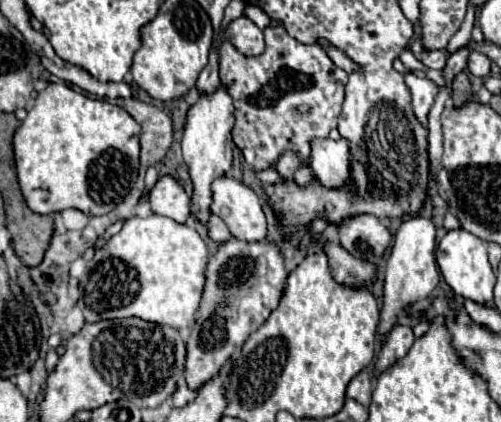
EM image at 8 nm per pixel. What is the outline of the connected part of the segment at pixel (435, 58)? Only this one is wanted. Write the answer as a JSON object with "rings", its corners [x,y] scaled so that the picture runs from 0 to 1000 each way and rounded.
{"rings":[[[826,97],[826,102],[818,107],[818,121],[822,121],[826,135],[838,140],[850,159],[870,164],[870,168],[878,168],[878,164],[890,154],[890,140],[894,140],[894,130],[890,130],[886,121],[854,121],[854,116],[846,116],[846,107],[842,107],[838,97]]]}

